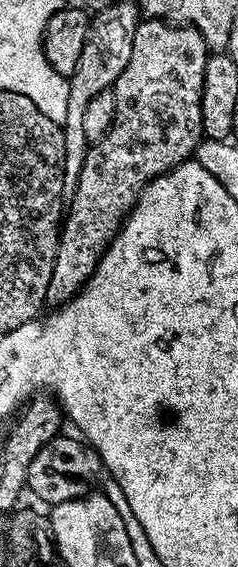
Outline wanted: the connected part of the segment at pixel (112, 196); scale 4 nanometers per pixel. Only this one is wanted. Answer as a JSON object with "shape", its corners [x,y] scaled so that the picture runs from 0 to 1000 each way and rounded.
{"shape":[[[630,32],[588,34],[584,42],[567,49],[559,60],[559,95],[542,95],[542,116],[525,116],[525,123],[508,123],[508,138],[492,138],[479,152],[483,166],[483,212],[466,219],[466,226],[450,231],[441,242],[441,256],[450,261],[416,261],[433,257],[370,259],[366,275],[349,280],[349,293],[340,307],[332,309],[332,321],[315,330],[311,349],[290,354],[290,365],[273,374],[273,386],[256,397],[248,413],[248,439],[239,441],[239,455],[223,469],[223,483],[206,490],[206,504],[197,506],[193,534],[214,540],[261,540],[282,536],[328,519],[349,513],[349,508],[378,494],[399,473],[416,466],[416,459],[445,448],[450,437],[466,425],[500,413],[504,402],[529,392],[538,381],[567,369],[567,360],[584,353],[588,342],[601,340],[605,332],[655,317],[660,312],[693,309],[693,305],[739,296],[748,289],[777,289],[819,273],[819,259],[832,257],[840,247],[857,245],[849,222],[849,155],[861,145],[866,109],[878,101],[878,86],[870,78],[845,67],[845,60],[824,49],[798,46],[739,46],[702,41],[697,35],[639,35]]]}

